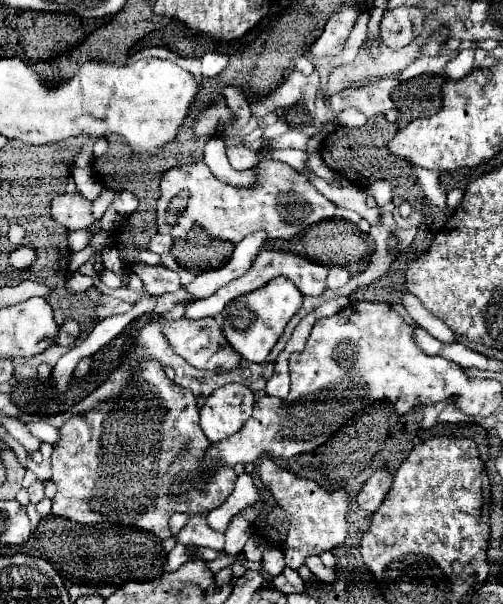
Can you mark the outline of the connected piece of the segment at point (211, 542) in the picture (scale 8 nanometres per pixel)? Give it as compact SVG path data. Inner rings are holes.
M188 514L188 522L186 526L178 532L178 542L180 544L196 544L196 546L208 546L214 550L222 550L224 548L224 534L212 530L206 524L206 516L204 514Z

